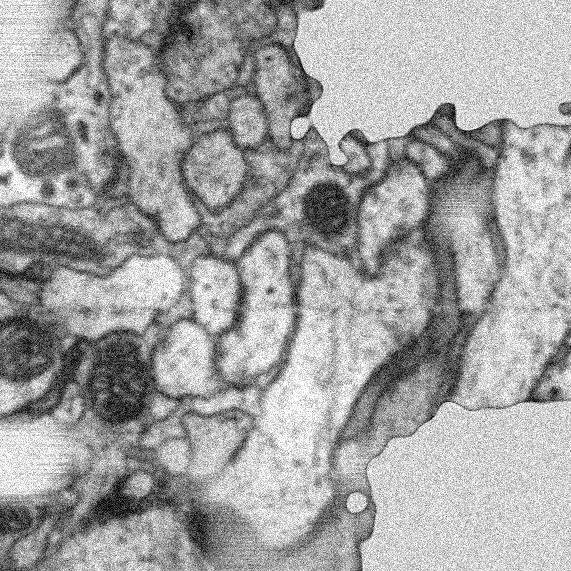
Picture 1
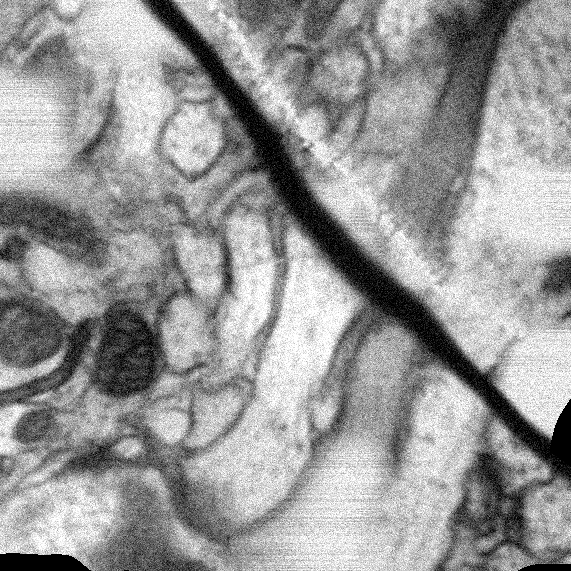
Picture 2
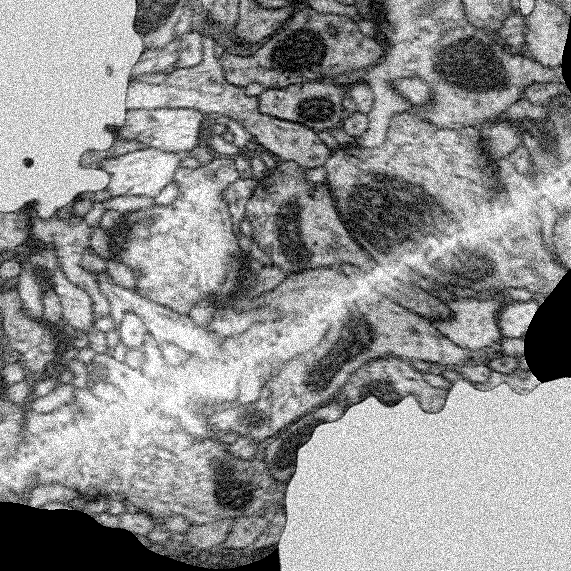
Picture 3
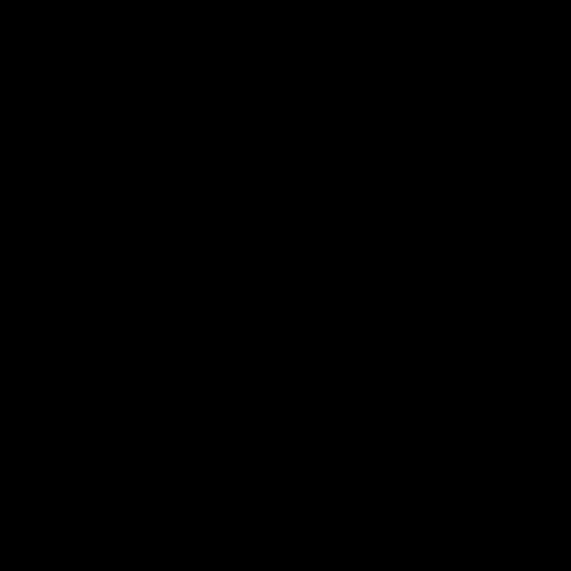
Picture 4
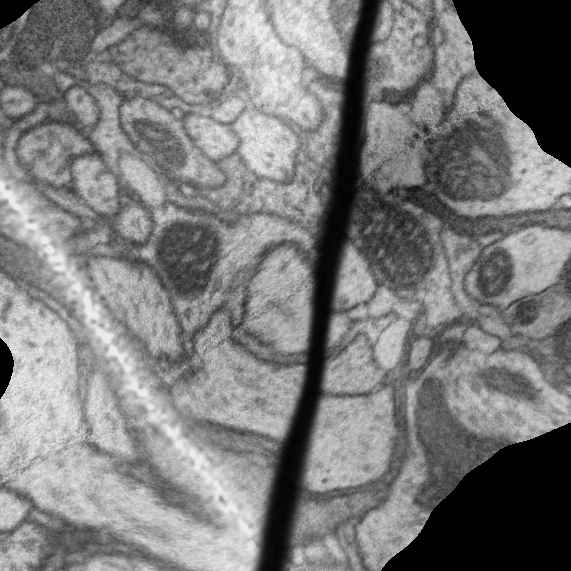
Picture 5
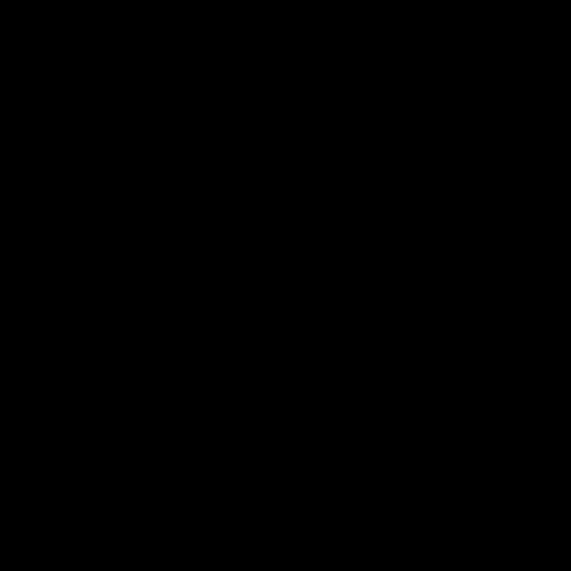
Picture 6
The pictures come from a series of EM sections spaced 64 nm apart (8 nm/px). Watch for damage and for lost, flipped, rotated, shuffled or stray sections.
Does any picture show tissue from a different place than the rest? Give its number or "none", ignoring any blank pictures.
3

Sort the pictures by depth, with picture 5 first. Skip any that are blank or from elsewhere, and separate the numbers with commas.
5, 2, 1

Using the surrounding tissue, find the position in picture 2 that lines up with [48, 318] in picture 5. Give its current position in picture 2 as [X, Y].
[466, 217]

